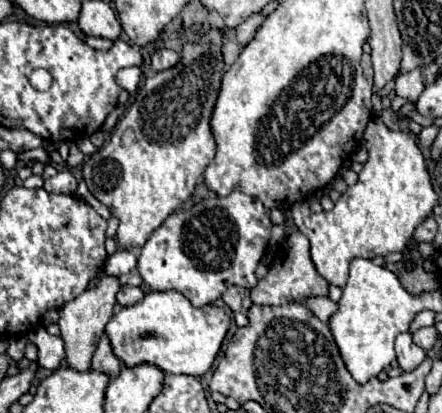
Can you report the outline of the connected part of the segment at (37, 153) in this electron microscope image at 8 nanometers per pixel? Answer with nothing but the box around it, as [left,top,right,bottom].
[17,148,51,166]

